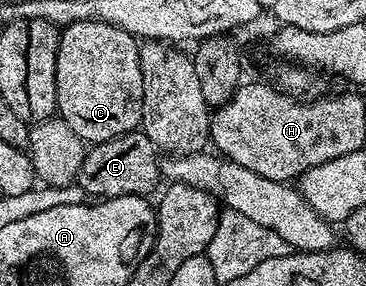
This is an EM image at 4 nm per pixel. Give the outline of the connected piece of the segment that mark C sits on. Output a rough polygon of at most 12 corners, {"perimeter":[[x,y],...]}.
{"perimeter":[[60,30],[57,113],[86,143],[140,126],[139,41]]}

